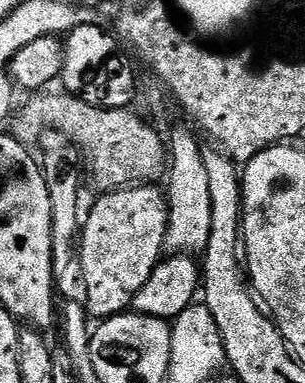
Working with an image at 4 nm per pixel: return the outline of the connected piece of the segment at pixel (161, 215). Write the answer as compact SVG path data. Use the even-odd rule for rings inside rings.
M136 184L104 193L95 202L91 215L86 215L77 243L77 265L83 269L83 286L87 289L85 306L95 320L122 314L134 303L137 292L149 280L161 261L159 253L167 241L167 200L164 191L155 184Z

